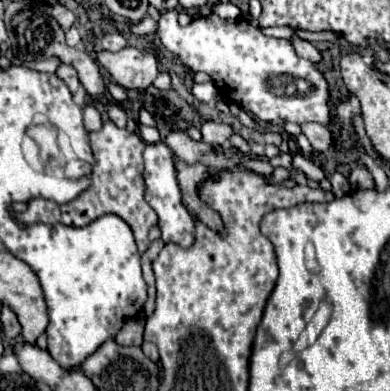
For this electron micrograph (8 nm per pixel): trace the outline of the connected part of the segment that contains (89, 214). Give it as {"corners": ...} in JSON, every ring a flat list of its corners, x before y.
{"corners":[[104,122,102,130,98,132,90,132,90,142,92,142,92,150,94,150,94,158,96,158,96,166,90,166,86,162,72,162,66,166,66,176,68,178,80,178,84,174,92,174,92,184,88,190,84,190,78,198,74,198,68,204,56,204,50,200,42,200,42,198,34,198,32,202,28,202,28,210,22,214,16,214,16,218,26,224,66,224,66,226,88,226,90,222,94,222,96,218,104,216,104,214,116,214,120,216,134,232,136,244,140,252,146,252,148,246,152,244,152,240,148,238,148,232,158,224,158,216,156,212,146,204,144,200,144,192,146,192,146,184,142,178,144,172,144,164,142,164,142,150,144,150,144,142,140,138,140,134,136,132,128,132,126,128,118,128,114,122]]}

